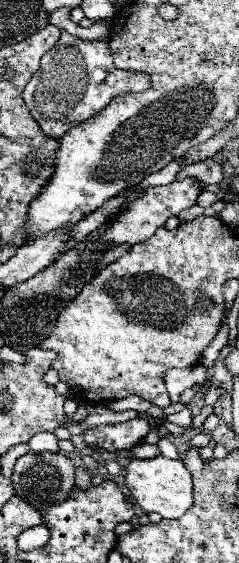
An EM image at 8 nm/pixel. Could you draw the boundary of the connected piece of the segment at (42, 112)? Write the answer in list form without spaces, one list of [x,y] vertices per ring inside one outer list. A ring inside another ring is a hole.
[[[61,32],[59,42],[41,58],[39,70],[25,86],[25,104],[29,114],[37,120],[45,136],[61,138],[73,126],[101,112],[115,96],[129,92],[145,92],[151,88],[151,78],[145,72],[117,70],[111,62],[107,40],[85,42],[67,32]],[[67,80],[67,86],[57,86]]]

